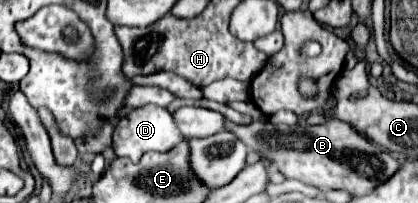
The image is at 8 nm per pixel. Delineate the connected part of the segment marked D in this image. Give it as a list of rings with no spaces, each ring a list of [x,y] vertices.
[[[138,107],[130,115],[122,117],[118,127],[114,129],[114,153],[118,157],[126,157],[136,163],[148,151],[170,151],[176,147],[184,135],[180,133],[172,113],[164,107]]]

